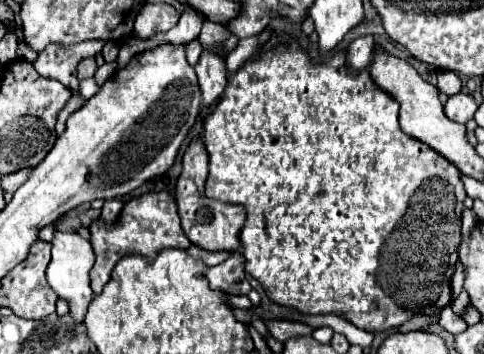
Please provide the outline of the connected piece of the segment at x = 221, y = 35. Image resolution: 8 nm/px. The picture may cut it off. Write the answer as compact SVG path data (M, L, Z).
M205 20L201 34L199 34L199 40L201 40L203 48L217 48L219 44L223 44L225 52L231 52L239 42L239 38L233 36L223 24L217 24L211 20Z

